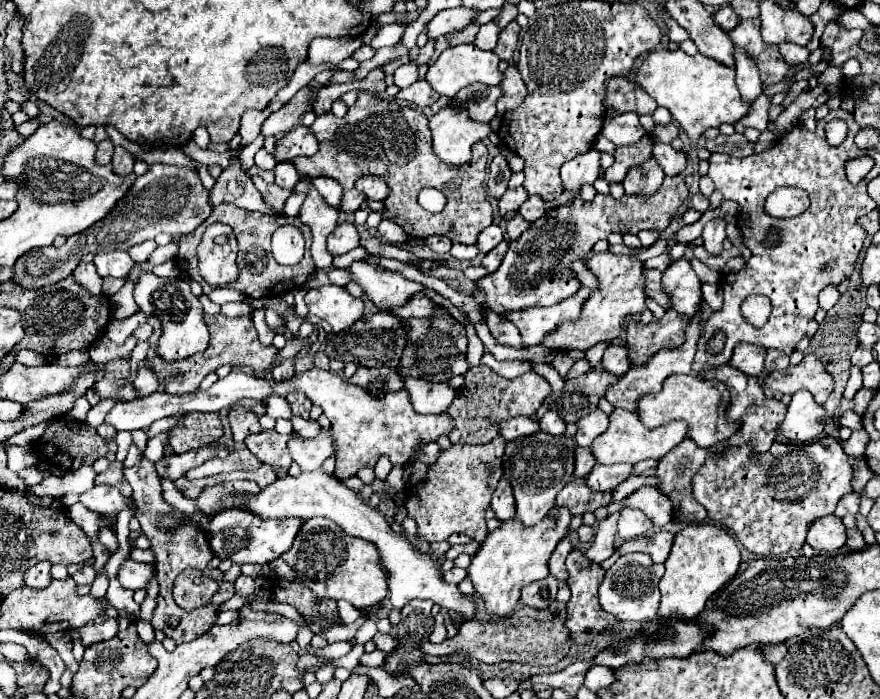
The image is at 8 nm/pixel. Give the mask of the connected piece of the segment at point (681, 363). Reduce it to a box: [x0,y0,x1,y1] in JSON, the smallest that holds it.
[606,316,702,412]

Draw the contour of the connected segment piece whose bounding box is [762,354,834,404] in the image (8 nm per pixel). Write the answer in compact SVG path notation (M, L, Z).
M806 354L798 366L790 366L786 374L780 378L776 376L780 374L772 372L762 386L770 390L780 390L782 394L794 394L796 390L806 388L812 392L818 404L824 404L834 388L832 374L824 368L820 358L816 358L816 354Z

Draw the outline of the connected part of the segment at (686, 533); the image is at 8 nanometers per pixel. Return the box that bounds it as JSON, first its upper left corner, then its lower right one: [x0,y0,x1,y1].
[658,524,740,618]

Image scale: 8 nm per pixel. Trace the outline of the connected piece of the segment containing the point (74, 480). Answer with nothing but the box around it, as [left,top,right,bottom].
[64,466,96,494]

